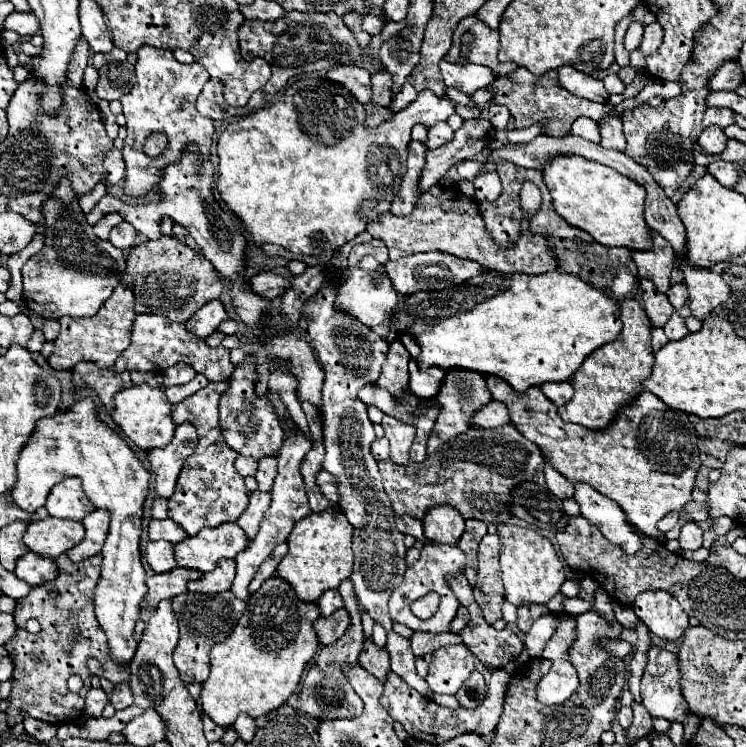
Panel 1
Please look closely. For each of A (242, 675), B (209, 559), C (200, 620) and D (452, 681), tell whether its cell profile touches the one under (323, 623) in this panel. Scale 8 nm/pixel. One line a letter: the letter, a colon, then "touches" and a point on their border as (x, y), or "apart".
A: touches (315, 630)
B: apart
C: apart
D: apart

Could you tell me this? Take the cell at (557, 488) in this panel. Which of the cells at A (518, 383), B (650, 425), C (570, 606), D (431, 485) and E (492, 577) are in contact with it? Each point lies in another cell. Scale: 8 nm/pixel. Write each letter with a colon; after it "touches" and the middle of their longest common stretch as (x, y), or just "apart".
A: apart
B: touches (560, 472)
C: apart
D: touches (544, 474)
E: apart

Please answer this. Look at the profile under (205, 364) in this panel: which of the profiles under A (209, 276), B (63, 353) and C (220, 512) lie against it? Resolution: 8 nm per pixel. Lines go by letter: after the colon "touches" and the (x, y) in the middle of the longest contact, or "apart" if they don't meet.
A: touches (163, 316)
B: touches (129, 343)
C: touches (218, 382)

